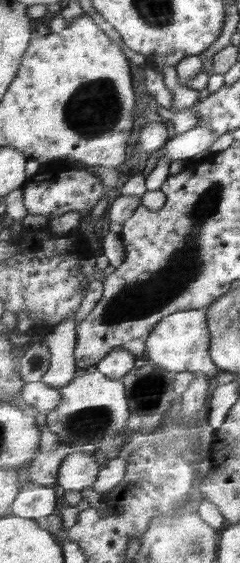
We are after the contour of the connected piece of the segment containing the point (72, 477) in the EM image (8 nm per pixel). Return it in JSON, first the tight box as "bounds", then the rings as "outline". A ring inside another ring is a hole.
{"bounds":[58,452,103,498],"outline":[[[93,452],[74,453],[62,464],[58,482],[66,489],[69,496],[76,498],[84,489],[96,485],[102,468],[103,465]]]}

